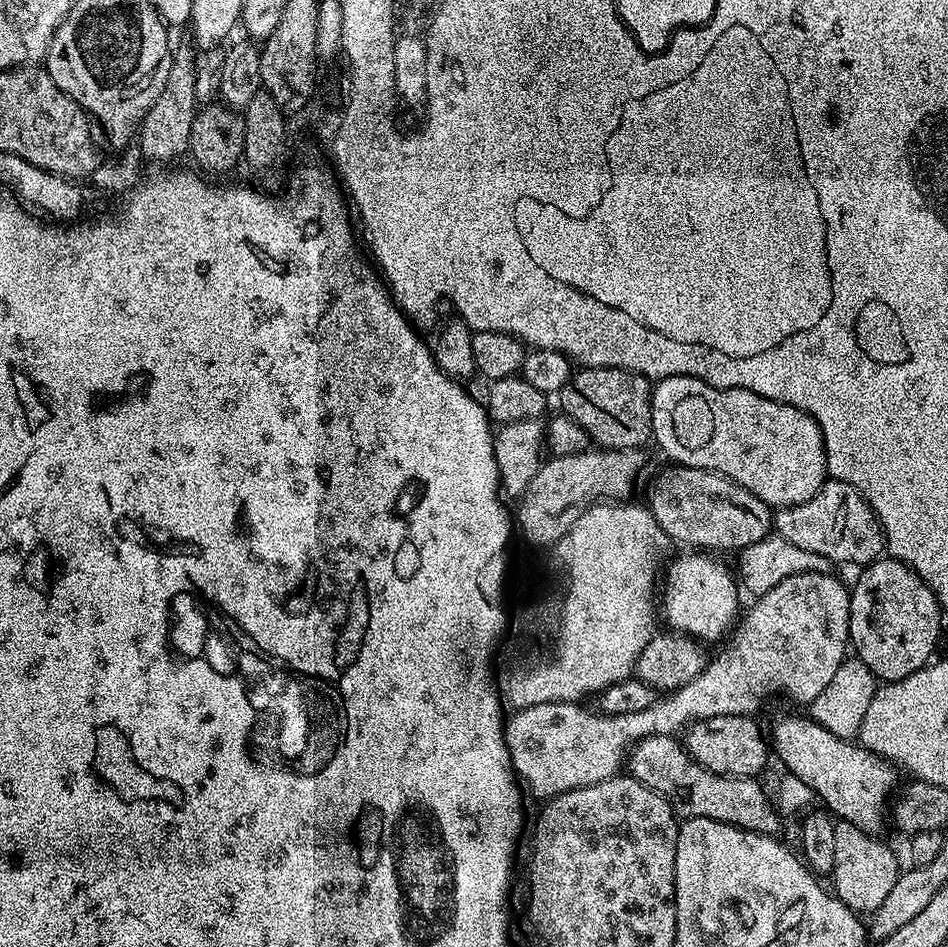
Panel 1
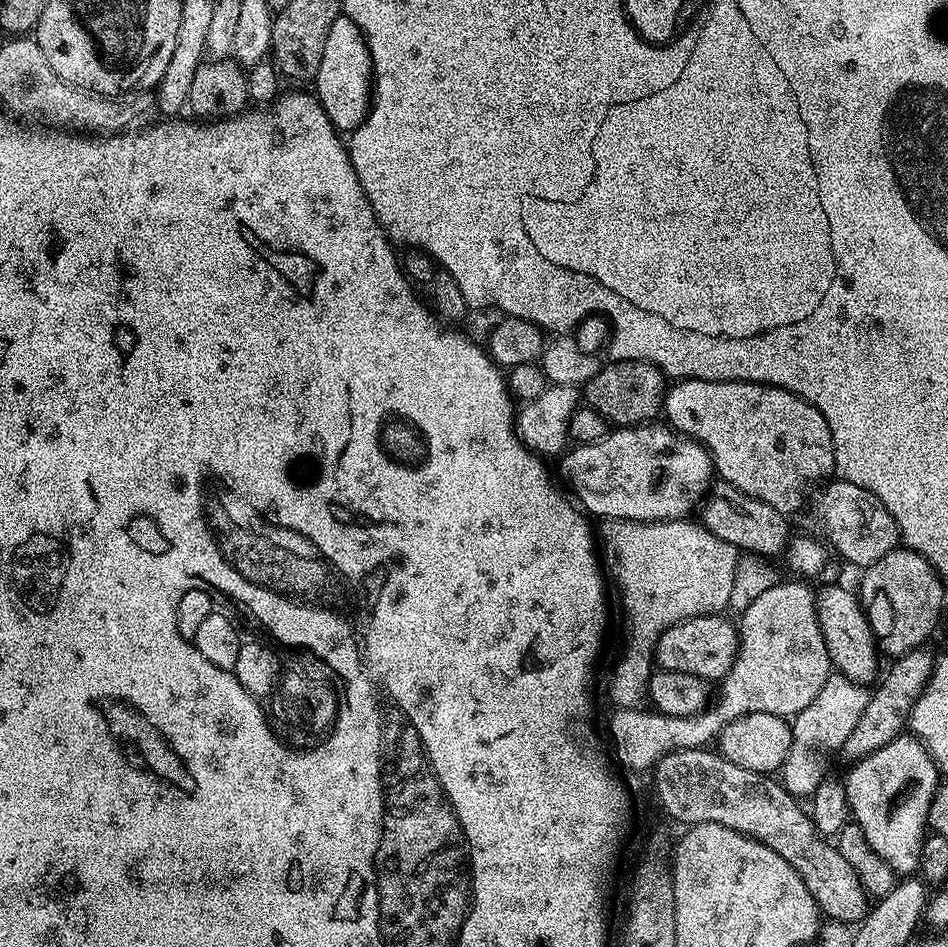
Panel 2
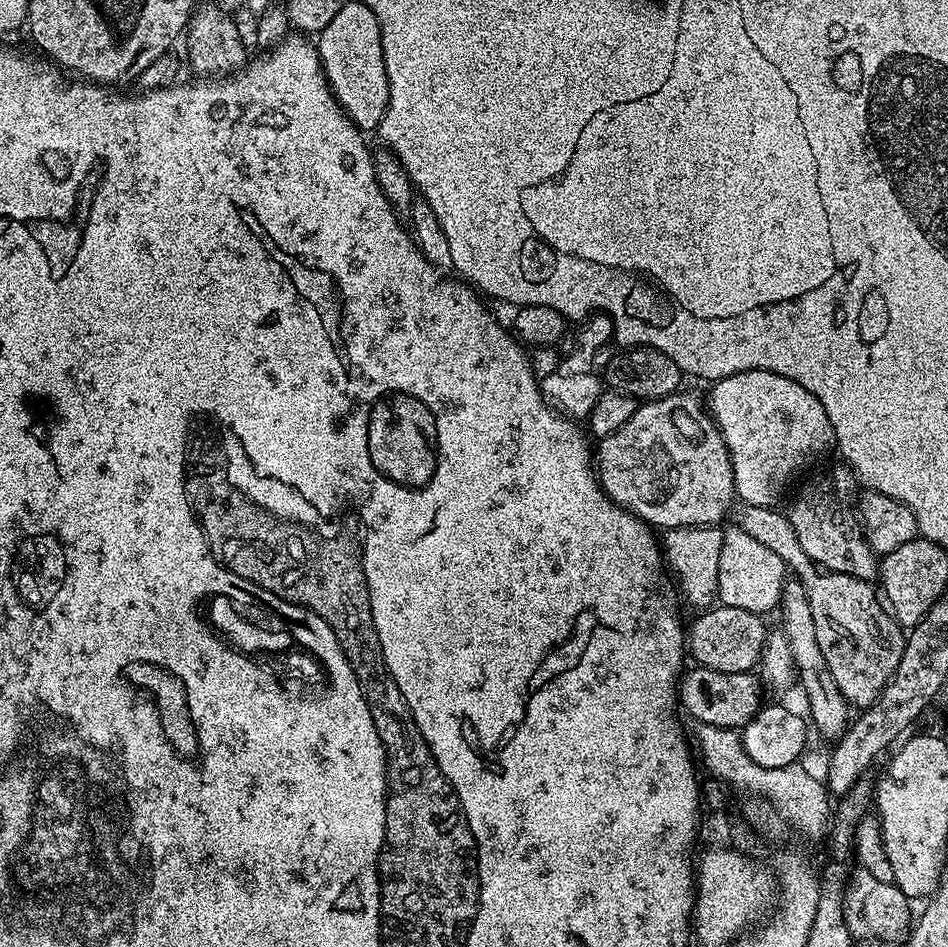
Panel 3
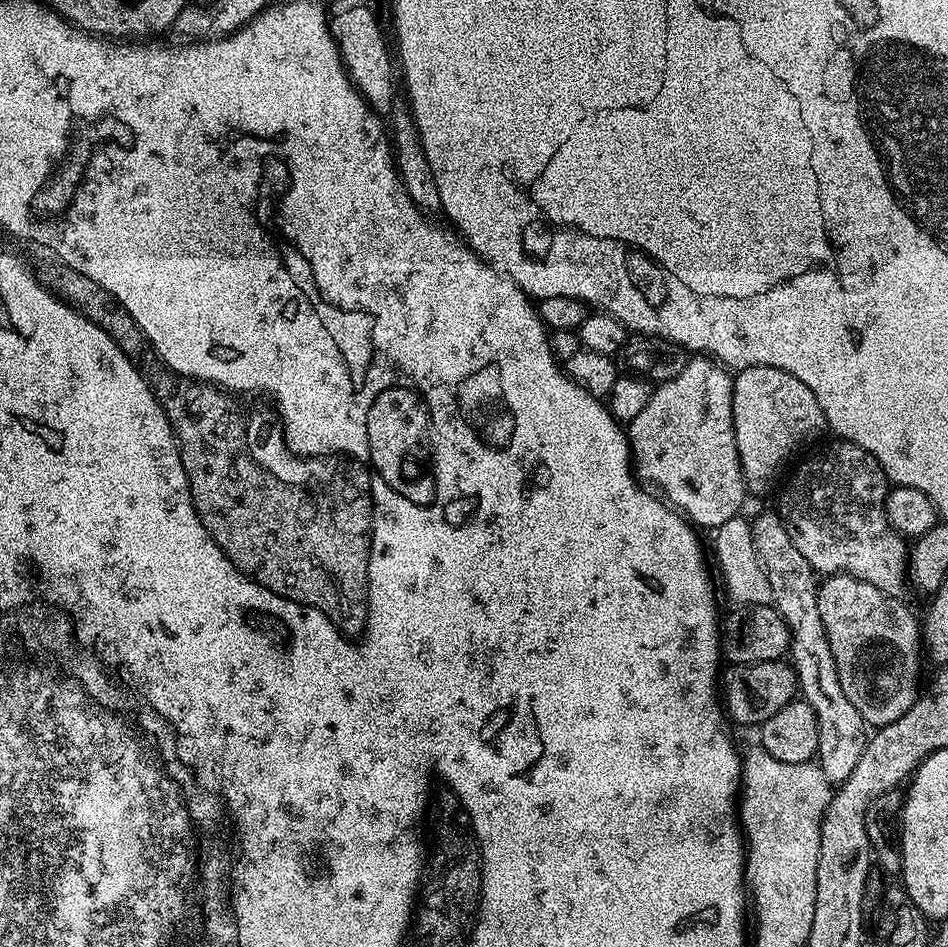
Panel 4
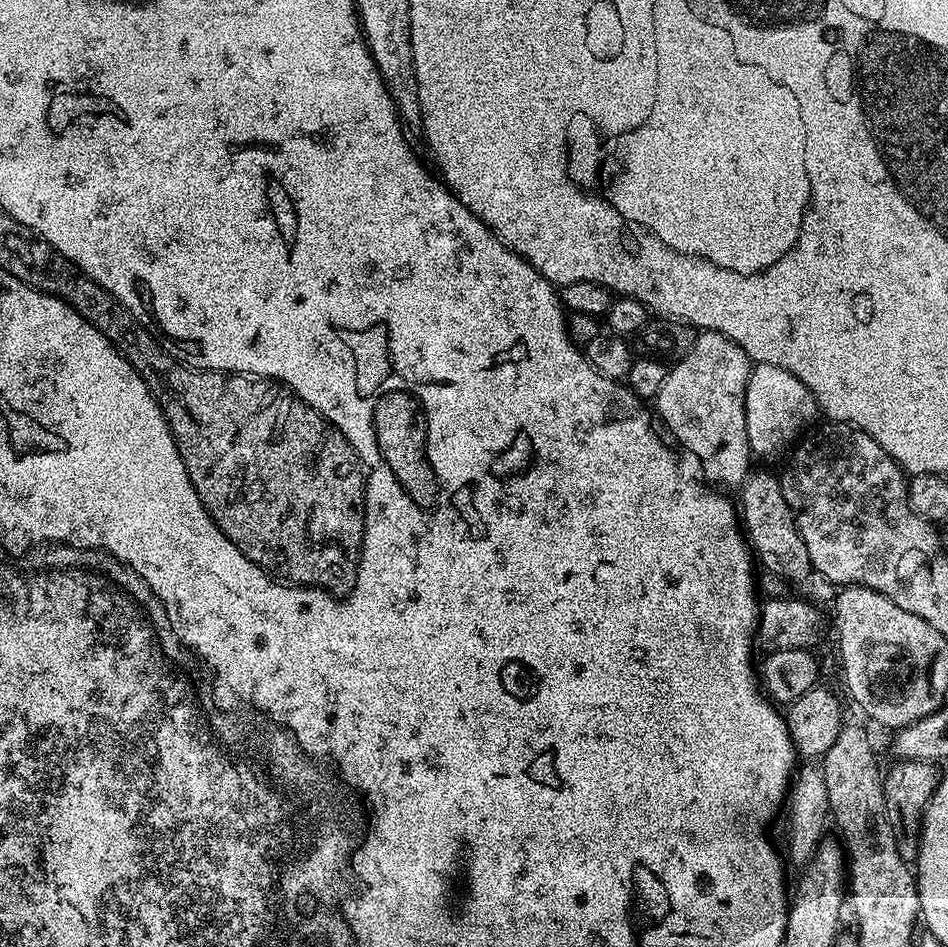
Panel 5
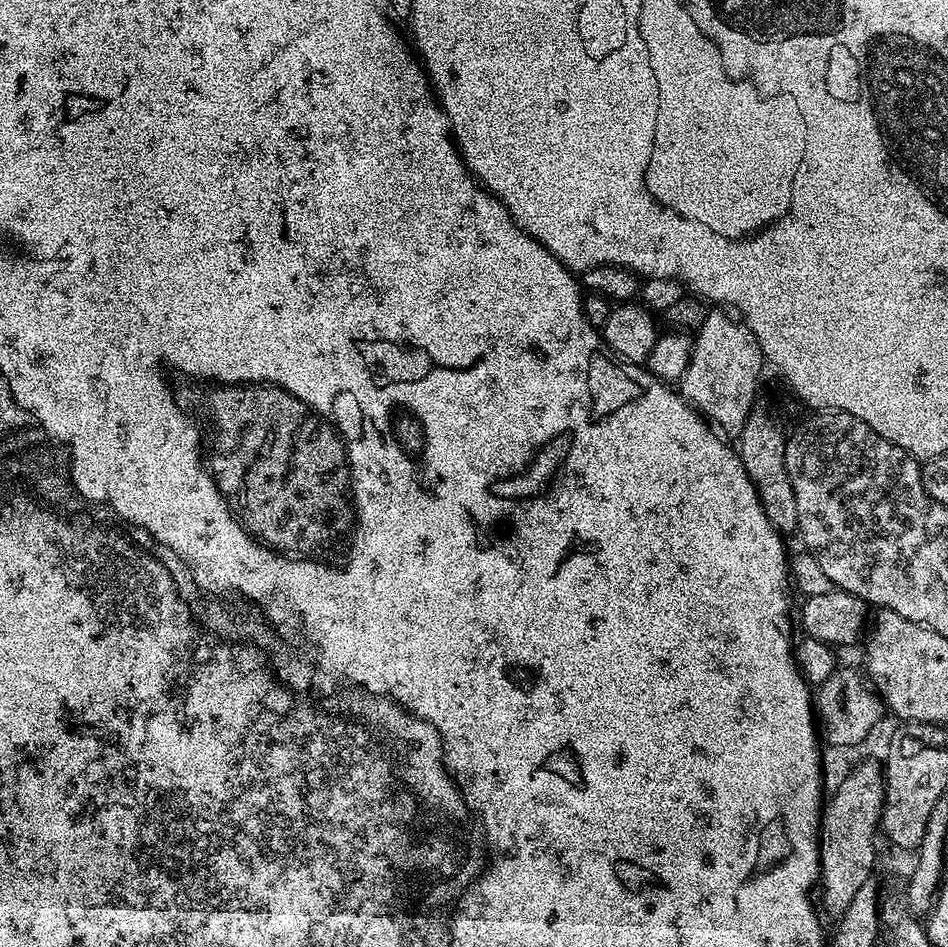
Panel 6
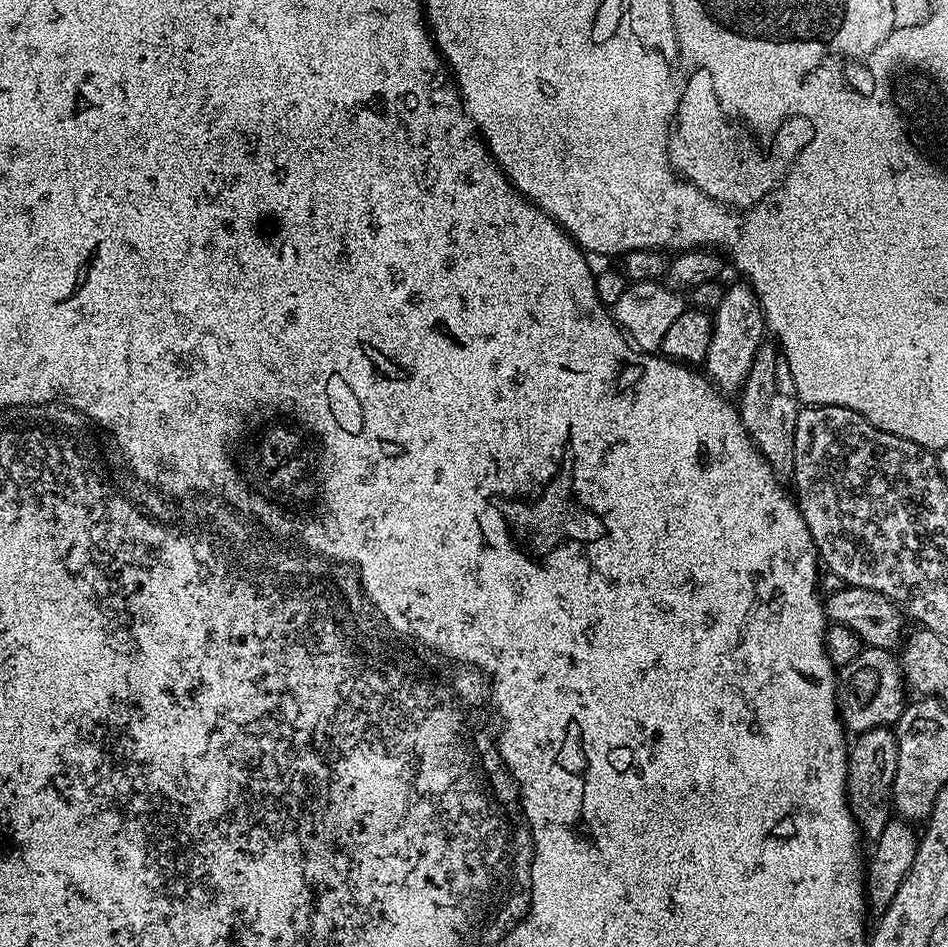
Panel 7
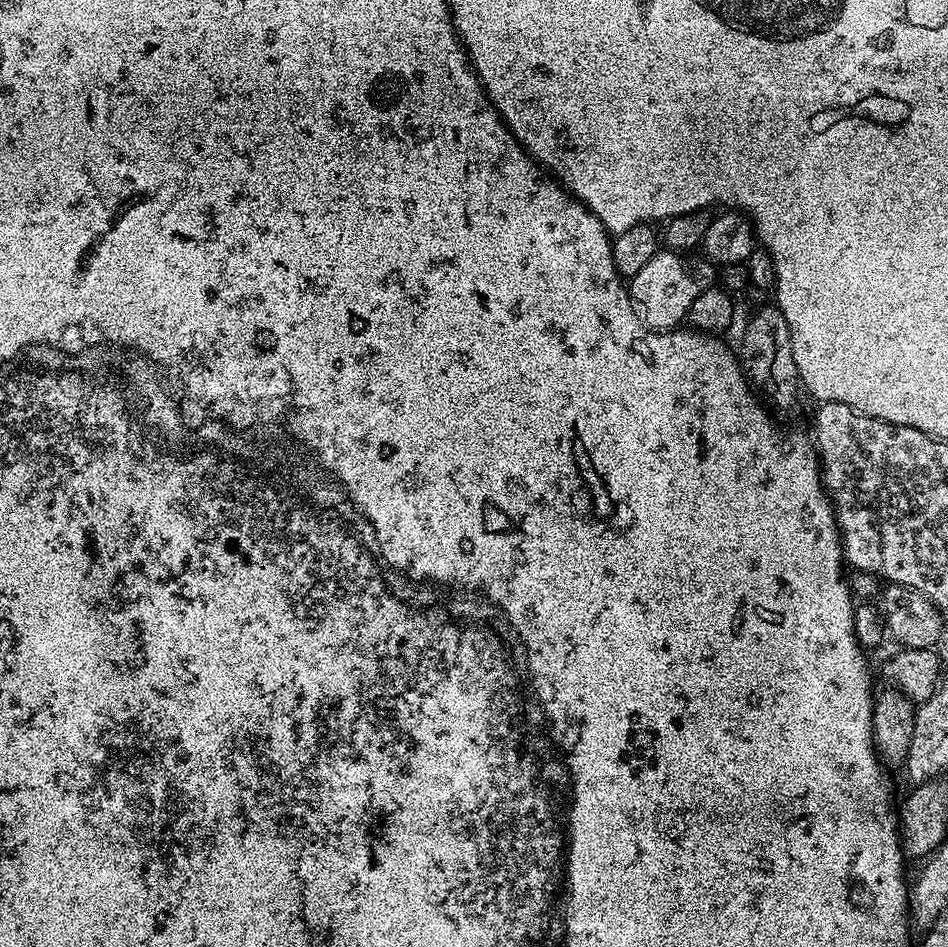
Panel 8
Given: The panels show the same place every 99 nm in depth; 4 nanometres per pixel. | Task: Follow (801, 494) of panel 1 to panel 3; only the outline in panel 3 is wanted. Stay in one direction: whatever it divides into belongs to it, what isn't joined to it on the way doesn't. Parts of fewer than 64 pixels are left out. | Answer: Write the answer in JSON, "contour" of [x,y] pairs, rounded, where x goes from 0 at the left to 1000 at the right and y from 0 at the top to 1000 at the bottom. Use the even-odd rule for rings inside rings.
{"contour":[[[787,391],[754,402],[750,410],[745,427],[768,472],[776,523],[785,532],[819,536],[827,518],[835,510],[839,512],[853,497],[851,494],[855,490],[863,489],[873,476],[879,476],[882,459],[876,441],[871,441],[867,424],[863,424],[850,408],[842,408],[842,403],[825,399],[825,395],[816,395],[812,391]]]}

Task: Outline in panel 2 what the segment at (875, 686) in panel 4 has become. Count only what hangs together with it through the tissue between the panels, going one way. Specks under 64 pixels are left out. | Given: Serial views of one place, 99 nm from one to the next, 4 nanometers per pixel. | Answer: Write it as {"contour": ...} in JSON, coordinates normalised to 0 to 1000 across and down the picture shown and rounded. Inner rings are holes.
{"contour":[[[763,509],[752,510],[748,514],[747,523],[743,525],[737,537],[736,549],[750,564],[770,572],[770,576],[778,579],[782,584],[792,585],[797,589],[819,586],[822,588],[833,569],[832,546],[828,542],[816,539],[816,534]],[[878,617],[874,621],[864,622],[861,643],[865,649],[867,674],[871,678],[871,686],[878,696],[879,706],[902,721],[919,723],[925,717],[926,681],[906,628],[900,622],[898,625],[895,621],[885,621],[884,618]]]}

